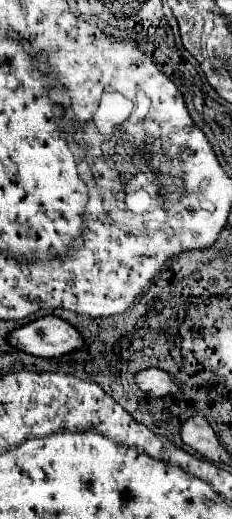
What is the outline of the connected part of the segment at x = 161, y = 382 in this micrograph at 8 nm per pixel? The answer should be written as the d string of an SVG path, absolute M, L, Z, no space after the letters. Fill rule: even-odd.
M146 369L136 375L136 385L150 397L166 397L182 391L182 385L162 369Z

